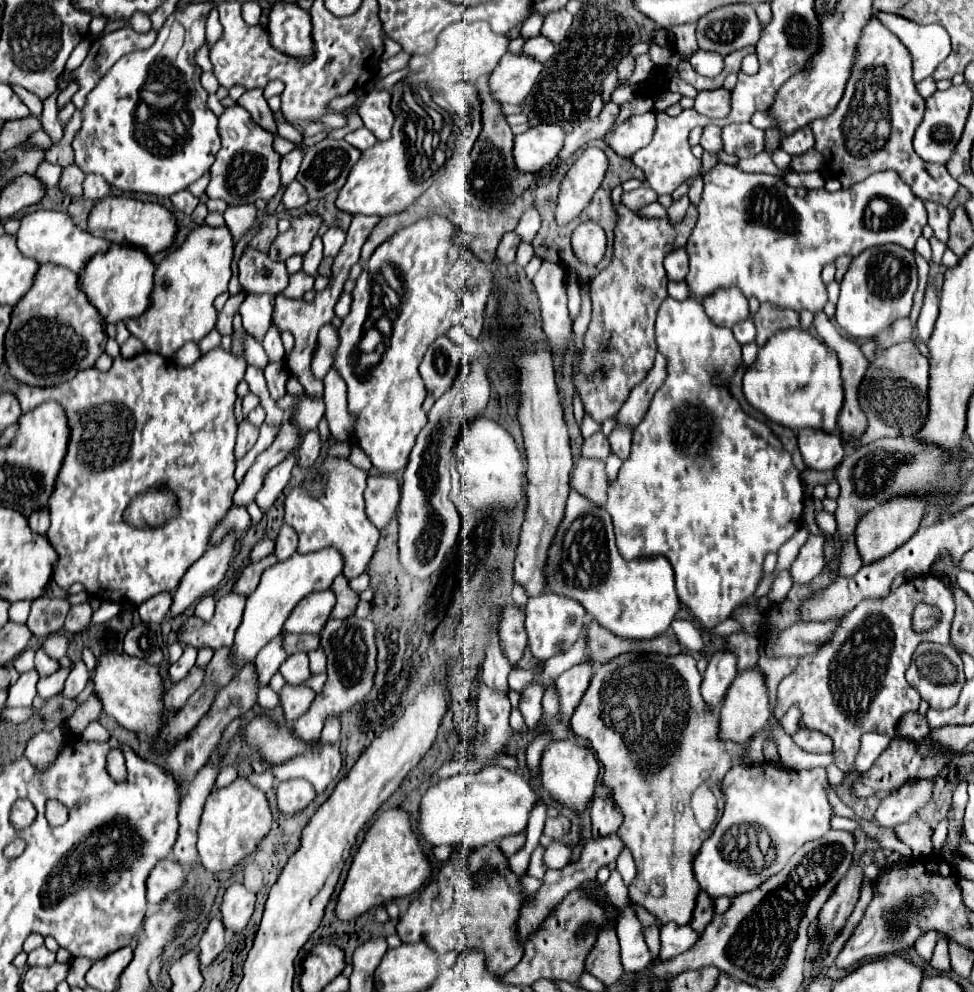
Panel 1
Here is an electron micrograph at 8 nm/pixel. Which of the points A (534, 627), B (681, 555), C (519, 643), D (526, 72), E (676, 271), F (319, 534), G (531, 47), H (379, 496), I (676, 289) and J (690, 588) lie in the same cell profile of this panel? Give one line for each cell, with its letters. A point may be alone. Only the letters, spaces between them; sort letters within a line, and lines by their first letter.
A
B J
C
D
E
F
G
H
I

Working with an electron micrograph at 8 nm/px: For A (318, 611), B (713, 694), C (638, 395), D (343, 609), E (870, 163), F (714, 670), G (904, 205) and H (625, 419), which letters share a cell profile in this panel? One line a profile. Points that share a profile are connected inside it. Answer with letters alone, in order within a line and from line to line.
A
B F
C H
D
E
G

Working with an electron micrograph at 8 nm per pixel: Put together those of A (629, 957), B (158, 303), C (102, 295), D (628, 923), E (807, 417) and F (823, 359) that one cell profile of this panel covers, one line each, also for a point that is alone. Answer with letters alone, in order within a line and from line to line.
A D
B
C
E F

